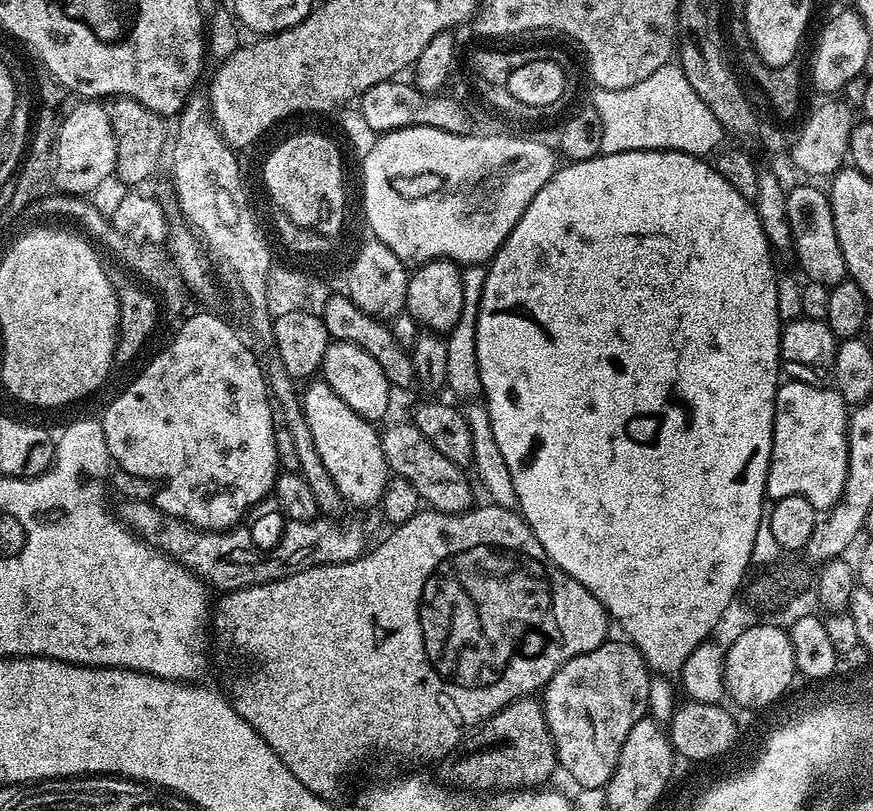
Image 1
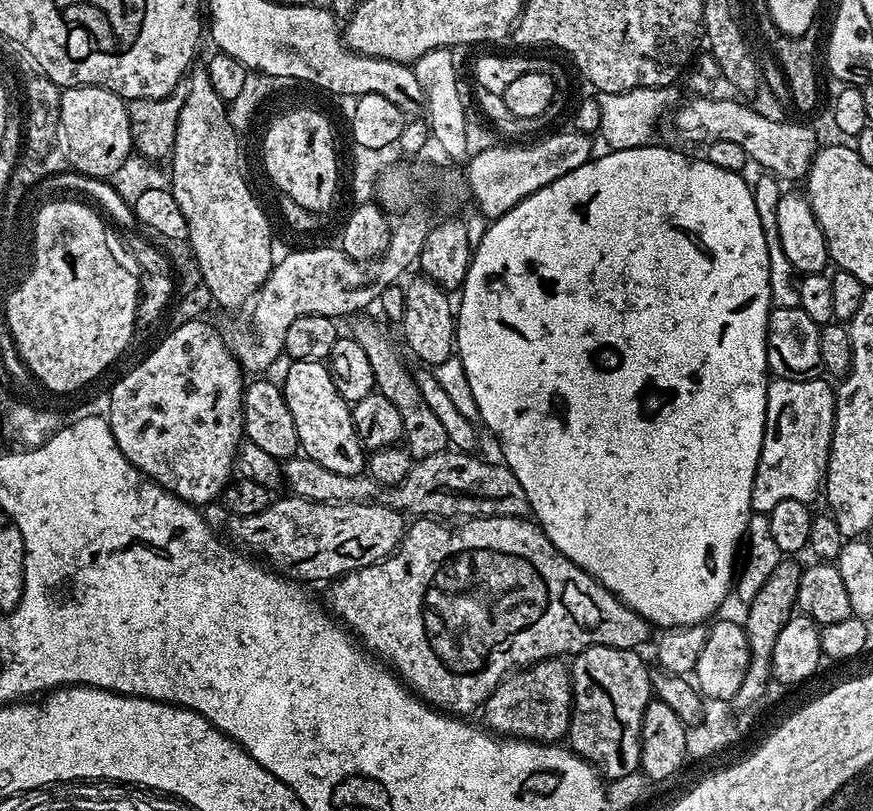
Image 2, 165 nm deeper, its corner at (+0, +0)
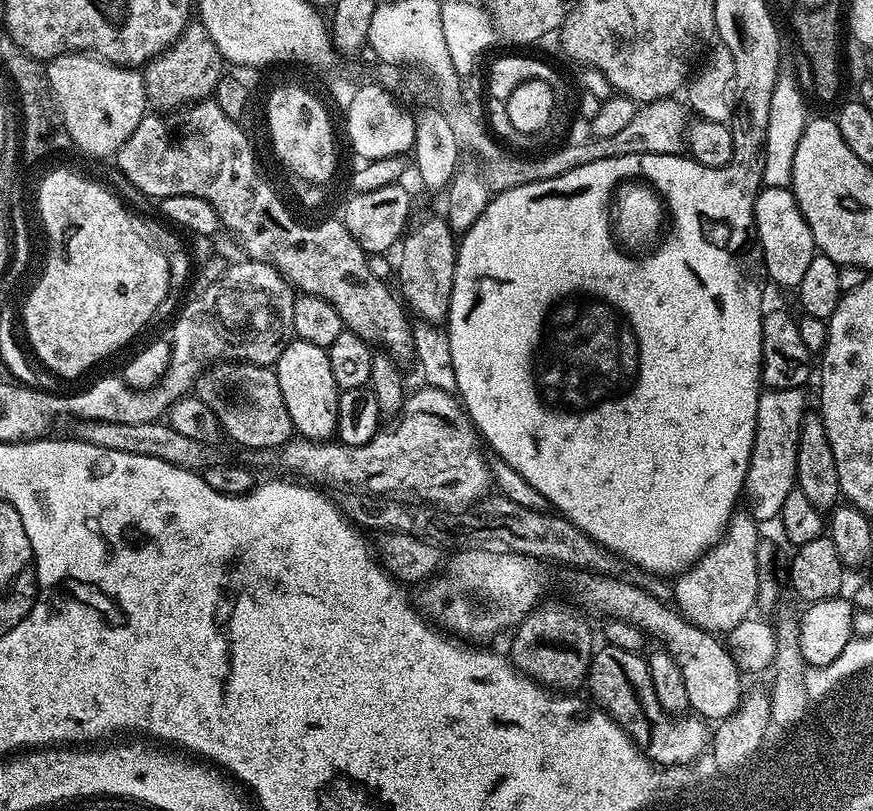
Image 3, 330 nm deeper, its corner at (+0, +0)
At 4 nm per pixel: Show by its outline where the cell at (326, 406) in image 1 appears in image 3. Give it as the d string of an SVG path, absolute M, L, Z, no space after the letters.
M293 338L286 350L282 350L274 371L278 386L282 386L282 398L286 402L293 429L308 440L331 441L336 436L338 402L342 390L334 382L334 374L330 371L328 350L314 346L314 342Z

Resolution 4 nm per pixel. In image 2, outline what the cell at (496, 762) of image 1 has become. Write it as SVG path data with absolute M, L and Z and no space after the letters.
M553 658L509 672L484 701L483 723L504 738L534 740L537 744L563 741L572 717L572 674L564 663L563 659Z

